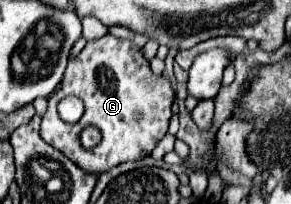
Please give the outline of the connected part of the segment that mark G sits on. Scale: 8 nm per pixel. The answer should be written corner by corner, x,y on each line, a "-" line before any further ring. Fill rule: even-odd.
107,33
101,39
89,41
85,49
69,61
61,89
57,95
49,97
49,109
41,123
41,137
85,171
105,173
119,163
143,159
155,149
169,129
173,101
175,93
169,81
151,71
143,49
-
69,95
75,95
85,103
85,113
77,125
67,125
57,115
57,103
-
89,125
97,127
102,137
92,150
83,149
79,141
81,131

